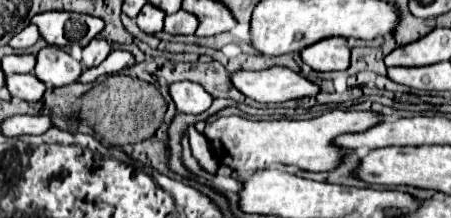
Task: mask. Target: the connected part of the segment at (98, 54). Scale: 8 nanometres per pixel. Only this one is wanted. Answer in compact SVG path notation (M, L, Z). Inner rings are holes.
M95 37L85 49L83 49L83 63L85 67L97 67L107 55L111 53L111 47L105 39Z

